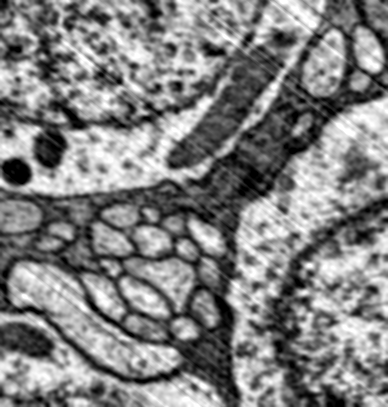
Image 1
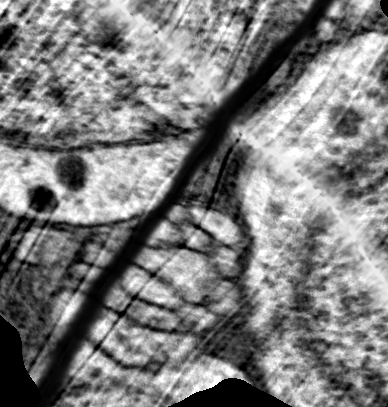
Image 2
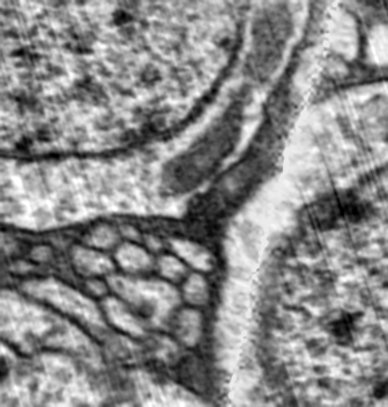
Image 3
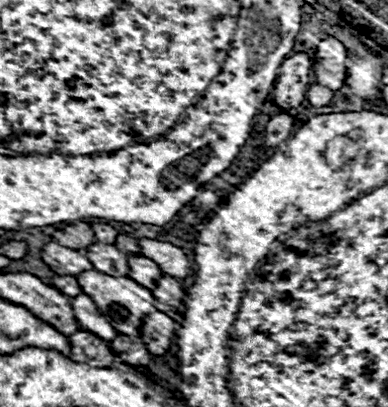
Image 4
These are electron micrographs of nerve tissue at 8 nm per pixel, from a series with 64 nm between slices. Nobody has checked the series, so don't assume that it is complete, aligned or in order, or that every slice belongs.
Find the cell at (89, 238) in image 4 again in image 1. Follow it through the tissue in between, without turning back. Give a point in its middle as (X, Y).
(124, 217)

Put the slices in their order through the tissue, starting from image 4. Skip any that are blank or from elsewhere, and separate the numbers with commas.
4, 3, 2, 1

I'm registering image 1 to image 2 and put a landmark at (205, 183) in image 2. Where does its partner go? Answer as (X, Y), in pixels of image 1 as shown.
(207, 199)

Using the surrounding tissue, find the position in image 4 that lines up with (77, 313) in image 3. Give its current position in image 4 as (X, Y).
(51, 313)

